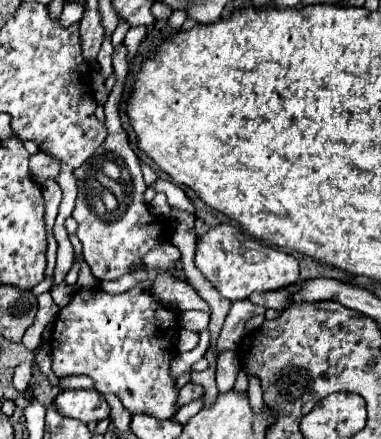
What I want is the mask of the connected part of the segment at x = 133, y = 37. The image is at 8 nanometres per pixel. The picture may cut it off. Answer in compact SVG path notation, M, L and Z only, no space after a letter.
M130 26L128 34L126 34L126 38L124 38L124 44L126 44L126 48L128 48L128 60L130 60L130 62L132 62L134 54L136 54L136 50L138 50L138 44L140 44L142 38L144 38L144 32L146 32L144 26Z

